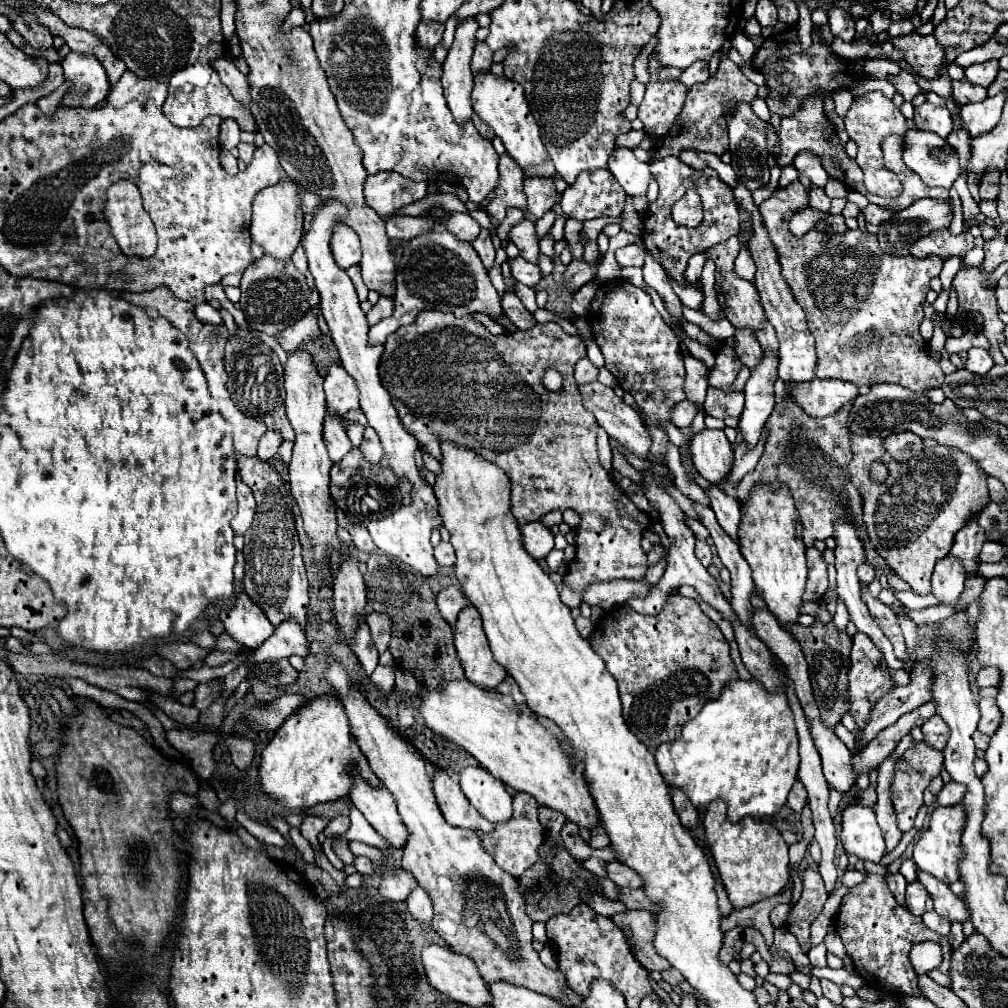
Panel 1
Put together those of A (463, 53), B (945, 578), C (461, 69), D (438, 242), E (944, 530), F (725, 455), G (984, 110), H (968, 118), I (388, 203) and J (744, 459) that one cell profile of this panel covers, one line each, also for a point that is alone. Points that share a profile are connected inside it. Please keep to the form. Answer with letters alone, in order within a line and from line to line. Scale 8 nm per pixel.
A C
B
D
E
F
G H
I
J

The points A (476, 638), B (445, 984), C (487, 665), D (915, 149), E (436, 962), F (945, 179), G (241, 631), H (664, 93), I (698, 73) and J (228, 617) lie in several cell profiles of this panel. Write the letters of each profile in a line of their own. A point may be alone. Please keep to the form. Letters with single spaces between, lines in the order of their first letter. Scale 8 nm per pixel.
A C
B E
D F
G J
H
I

